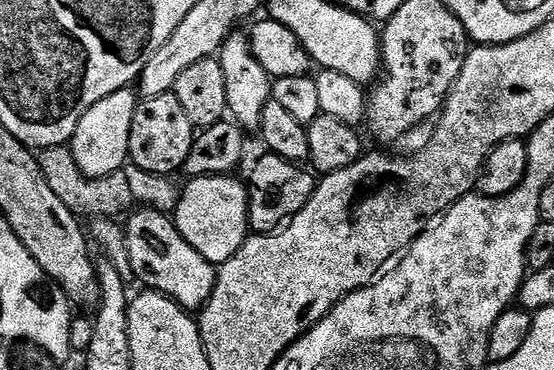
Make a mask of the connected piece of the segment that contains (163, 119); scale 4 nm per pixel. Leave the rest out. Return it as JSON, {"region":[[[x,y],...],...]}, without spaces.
{"region":[[[169,93],[153,99],[140,99],[136,104],[134,121],[130,125],[130,145],[128,157],[130,163],[144,169],[147,173],[171,176],[171,171],[179,172],[190,156],[194,128],[190,117],[182,110],[175,93]]]}

